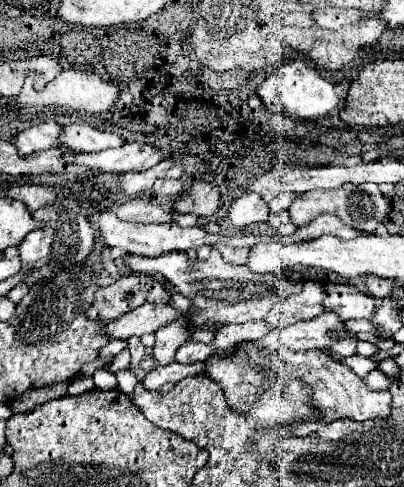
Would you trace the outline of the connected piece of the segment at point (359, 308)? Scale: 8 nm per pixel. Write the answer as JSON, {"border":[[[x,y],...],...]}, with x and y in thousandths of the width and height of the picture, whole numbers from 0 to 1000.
{"border":[[[814,585],[800,610],[800,626],[809,639],[829,639],[844,655],[918,655],[918,639],[928,639],[928,614],[908,598],[894,598],[874,585]]]}

